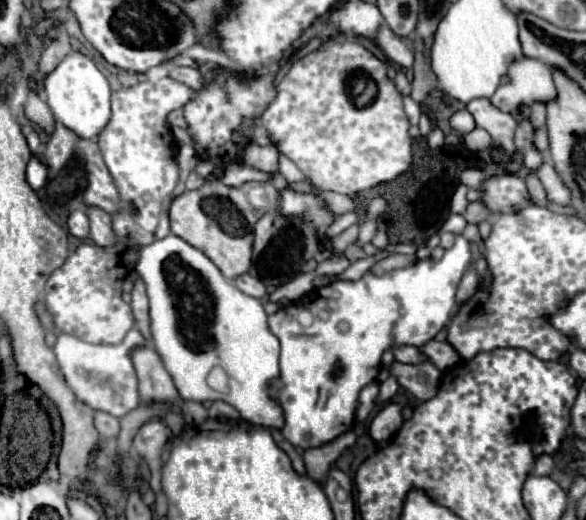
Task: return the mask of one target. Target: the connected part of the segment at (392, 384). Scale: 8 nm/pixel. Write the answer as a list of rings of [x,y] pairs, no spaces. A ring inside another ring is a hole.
[[[389,376],[385,382],[381,382],[381,390],[379,390],[379,396],[377,396],[377,400],[379,400],[379,402],[389,402],[389,400],[395,396],[397,388],[399,388],[397,380],[395,380],[393,376]]]

